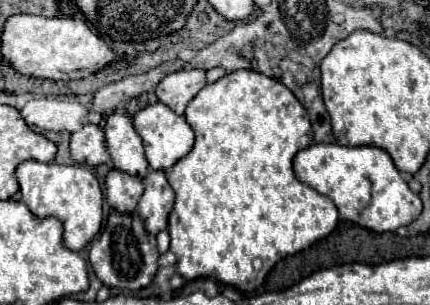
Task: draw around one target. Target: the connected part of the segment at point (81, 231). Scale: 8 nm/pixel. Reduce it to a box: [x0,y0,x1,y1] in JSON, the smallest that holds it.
[16,160,102,250]

